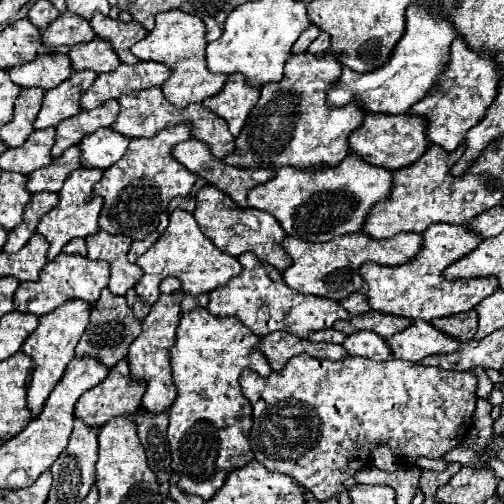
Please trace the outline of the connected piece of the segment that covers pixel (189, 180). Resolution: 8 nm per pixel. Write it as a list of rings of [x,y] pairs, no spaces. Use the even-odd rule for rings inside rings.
[[[174,125],[158,131],[154,137],[130,141],[124,157],[108,167],[102,179],[94,185],[94,193],[104,199],[104,207],[98,217],[102,231],[110,235],[128,235],[132,239],[144,239],[156,231],[160,215],[166,211],[168,203],[174,197],[186,197],[198,179],[198,175],[188,171],[172,157],[172,147],[188,137],[188,125]]]

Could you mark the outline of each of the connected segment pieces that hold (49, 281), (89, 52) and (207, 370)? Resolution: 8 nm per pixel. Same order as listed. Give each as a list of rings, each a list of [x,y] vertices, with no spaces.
[[[60,253],[60,257],[44,265],[38,281],[20,283],[20,287],[14,293],[14,307],[20,313],[32,313],[36,317],[42,317],[70,299],[82,299],[92,305],[94,301],[98,301],[100,291],[106,285],[108,285],[108,265],[104,265],[102,261],[90,261],[88,257],[82,255]]]
[[[98,37],[92,39],[90,43],[80,43],[80,45],[70,47],[68,57],[70,57],[74,71],[90,69],[94,73],[106,73],[120,65],[120,61],[116,61],[116,53],[112,53],[108,41],[100,41]]]
[[[196,307],[180,319],[178,339],[170,349],[178,397],[168,411],[168,445],[172,469],[180,475],[178,489],[188,495],[198,495],[204,501],[212,499],[234,469],[254,459],[248,441],[252,409],[242,409],[238,377],[244,369],[252,369],[262,377],[272,373],[258,349],[258,341],[260,337],[250,333],[238,319],[212,317],[204,307]]]

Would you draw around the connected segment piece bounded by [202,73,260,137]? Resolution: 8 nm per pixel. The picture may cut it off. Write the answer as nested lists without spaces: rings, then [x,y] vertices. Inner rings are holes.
[[[234,73],[232,77],[228,77],[224,89],[214,97],[204,99],[202,105],[212,113],[216,113],[218,117],[222,117],[228,123],[230,133],[236,137],[248,113],[256,105],[258,95],[260,95],[260,89],[244,85],[244,77],[240,77],[240,73]]]

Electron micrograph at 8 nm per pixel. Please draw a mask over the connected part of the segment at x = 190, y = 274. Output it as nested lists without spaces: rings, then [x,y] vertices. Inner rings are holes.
[[[176,209],[170,213],[168,229],[136,261],[136,265],[144,271],[144,275],[134,289],[142,297],[142,301],[146,301],[148,305],[154,305],[158,301],[158,287],[164,277],[180,279],[182,291],[198,297],[202,293],[210,293],[212,289],[216,289],[220,285],[226,285],[230,281],[230,277],[234,277],[242,271],[238,259],[232,255],[226,255],[224,251],[218,251],[216,245],[212,245],[212,241],[208,237],[204,237],[196,219],[192,217],[192,213],[186,213],[182,209]]]

